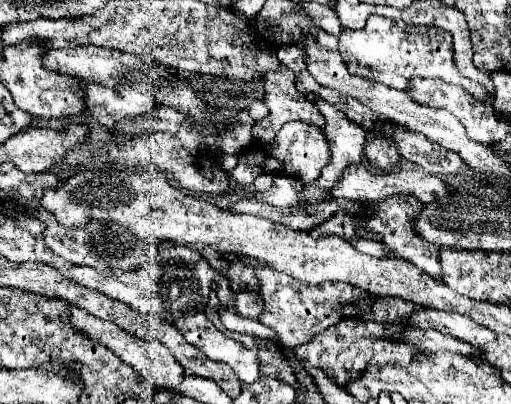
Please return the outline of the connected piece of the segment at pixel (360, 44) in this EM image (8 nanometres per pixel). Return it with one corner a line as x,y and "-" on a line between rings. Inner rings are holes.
372,16
364,30
342,30
340,52
350,70
362,78
382,82
386,86
396,86
396,90
406,90
412,76
420,78
440,78
448,84
458,84
474,98
488,100
484,88
468,78
464,78
452,60
452,36
436,26
408,26
390,18

